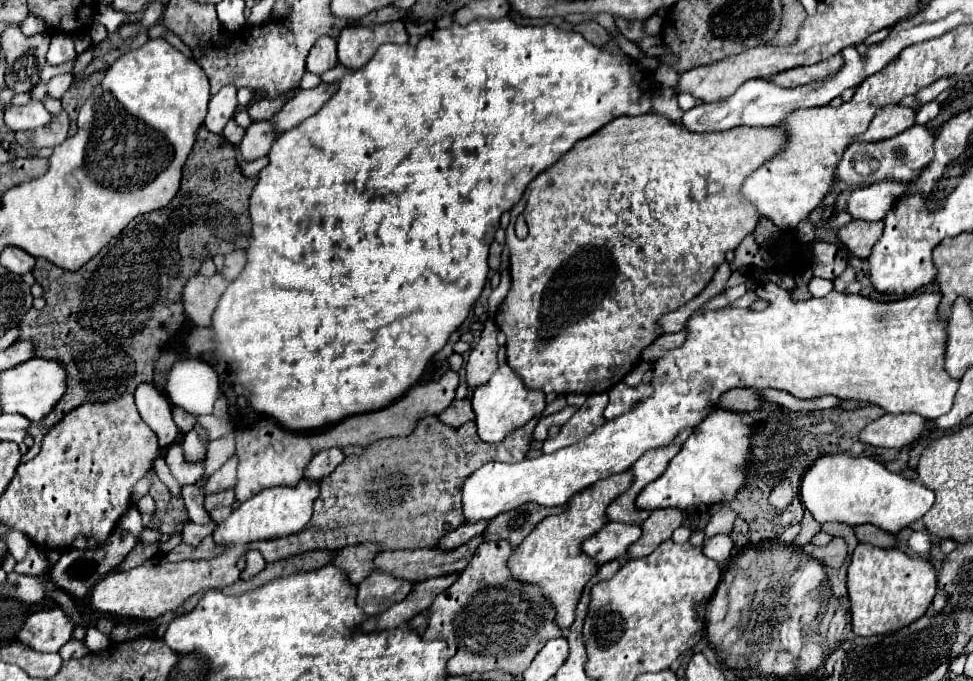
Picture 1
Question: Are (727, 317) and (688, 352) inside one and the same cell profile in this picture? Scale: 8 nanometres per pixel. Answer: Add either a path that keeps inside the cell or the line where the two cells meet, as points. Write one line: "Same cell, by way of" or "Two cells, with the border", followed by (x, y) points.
Same cell, by way of (705, 336)

